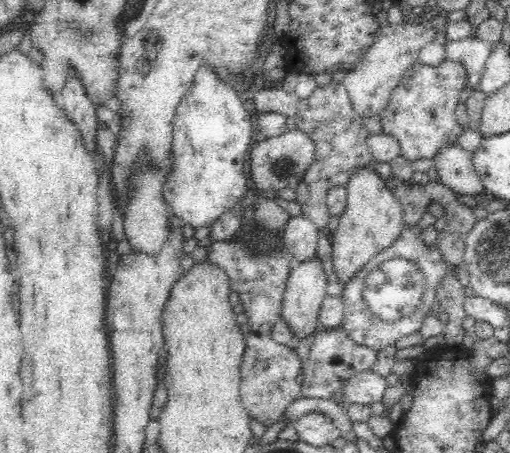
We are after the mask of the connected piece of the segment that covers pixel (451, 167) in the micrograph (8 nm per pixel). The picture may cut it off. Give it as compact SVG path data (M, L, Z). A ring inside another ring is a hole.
M458 143L440 147L432 157L439 180L456 194L478 198L485 193L473 164L473 152L462 149Z

